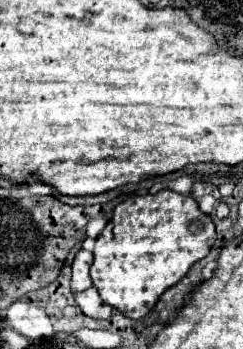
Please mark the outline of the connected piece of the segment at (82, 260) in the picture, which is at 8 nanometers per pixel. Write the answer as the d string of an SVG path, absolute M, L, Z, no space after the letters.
M80 249L74 257L72 263L72 291L78 293L82 289L92 287L92 279L90 279L90 265L92 265L92 253Z

